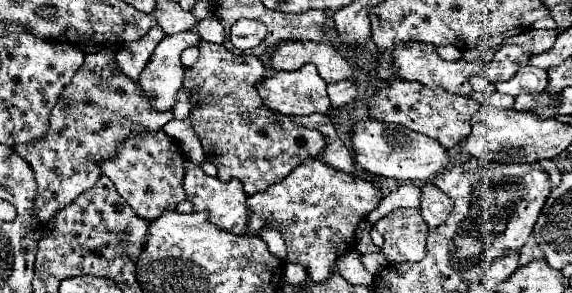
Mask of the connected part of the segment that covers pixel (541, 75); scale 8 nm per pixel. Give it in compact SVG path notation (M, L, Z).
M526 66L506 82L498 82L496 90L500 94L520 96L524 92L542 92L548 84L548 70Z

